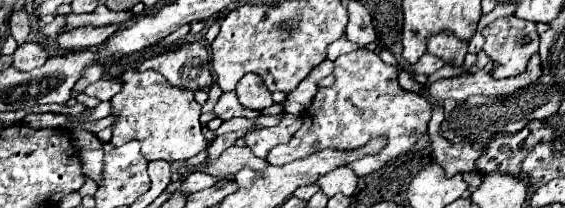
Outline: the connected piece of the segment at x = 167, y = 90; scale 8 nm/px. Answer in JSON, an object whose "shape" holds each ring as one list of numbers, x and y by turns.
{"shape":[[128,68,120,74,118,80,122,82,122,90,110,100,112,116,116,116,110,140,114,146,138,140,142,146,140,154,148,162,152,160,184,162,196,156,206,146,202,126,198,120,202,108,194,100,194,92,168,84,168,80,154,70,138,72,136,68]]}

